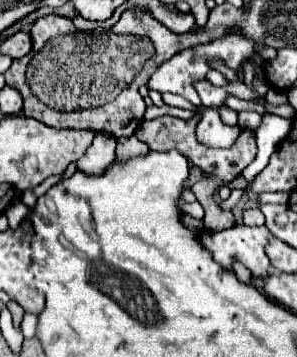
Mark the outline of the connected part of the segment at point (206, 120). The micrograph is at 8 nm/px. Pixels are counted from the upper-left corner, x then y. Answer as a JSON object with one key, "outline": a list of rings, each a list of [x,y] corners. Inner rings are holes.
{"outline":[[[215,107],[203,109],[201,121],[197,125],[197,137],[207,147],[231,147],[239,131],[241,131],[239,127],[225,125],[219,119],[219,111]]]}

